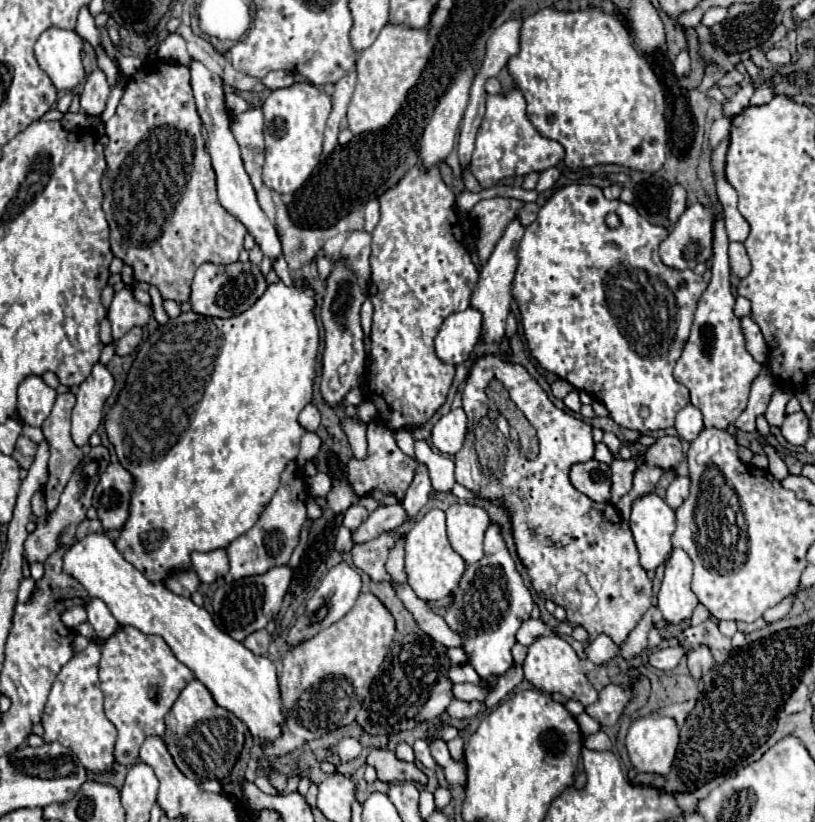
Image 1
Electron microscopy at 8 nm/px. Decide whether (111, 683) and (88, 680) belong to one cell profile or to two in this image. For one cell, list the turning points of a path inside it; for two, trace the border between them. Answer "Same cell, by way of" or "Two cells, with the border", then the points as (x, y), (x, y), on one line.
Two cells, with the border (102, 642), (98, 674), (101, 689), (104, 693), (106, 716), (117, 730), (117, 740), (113, 751), (115, 760)

